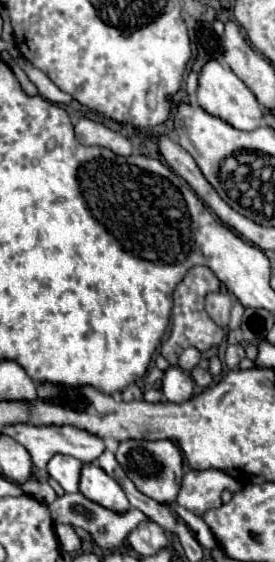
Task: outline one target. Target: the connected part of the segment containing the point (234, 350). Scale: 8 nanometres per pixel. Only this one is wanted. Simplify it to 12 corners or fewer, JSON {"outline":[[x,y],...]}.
{"outline":[[228,346],[226,364],[230,370],[238,368],[244,356],[244,346]]}

